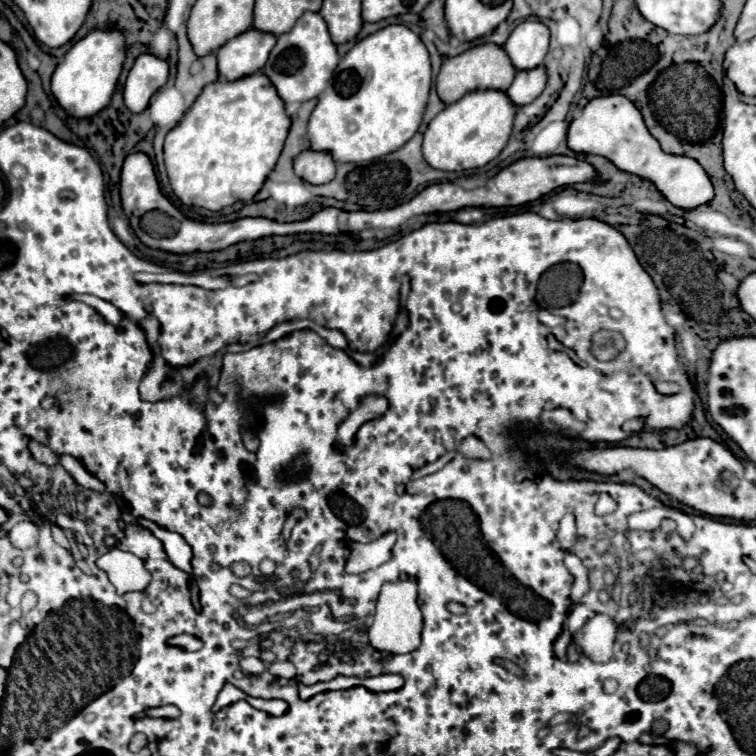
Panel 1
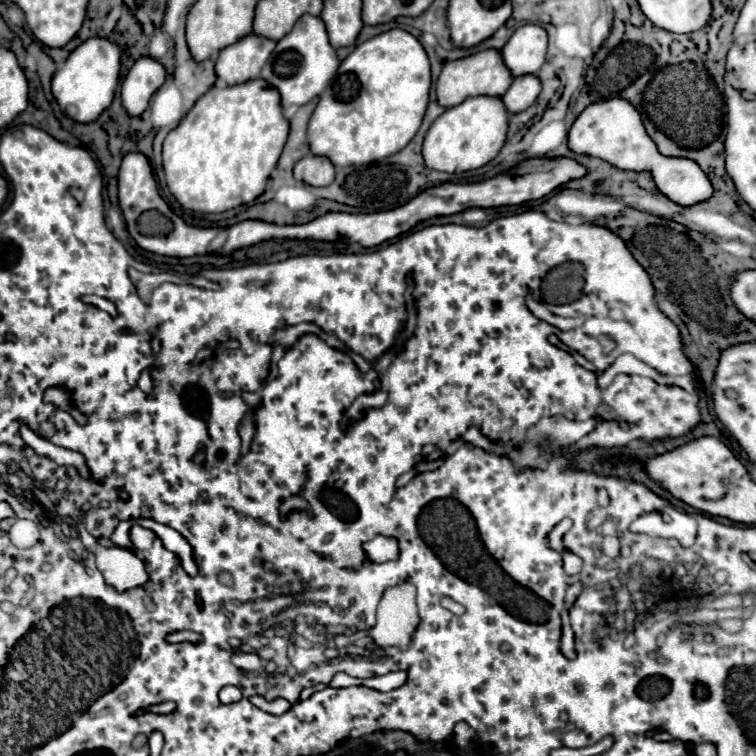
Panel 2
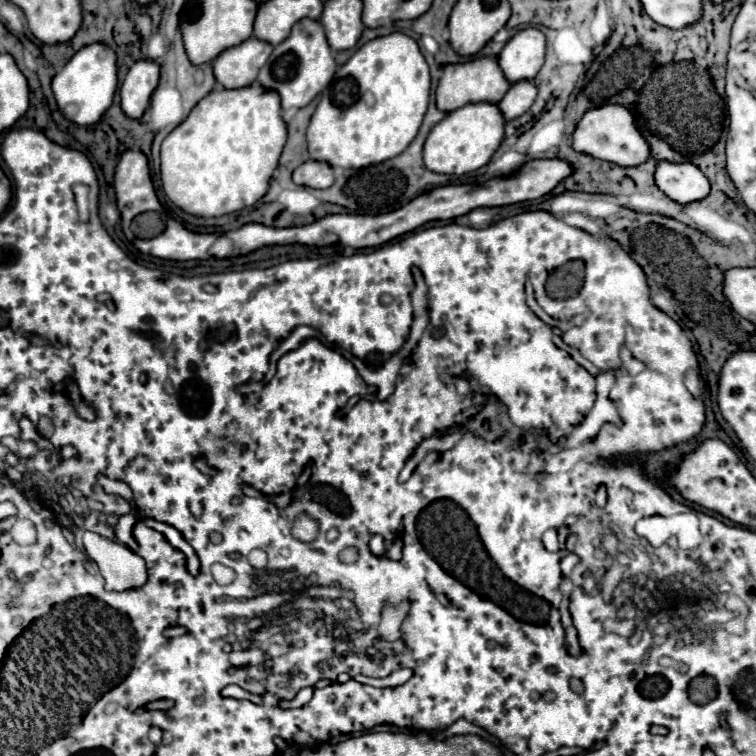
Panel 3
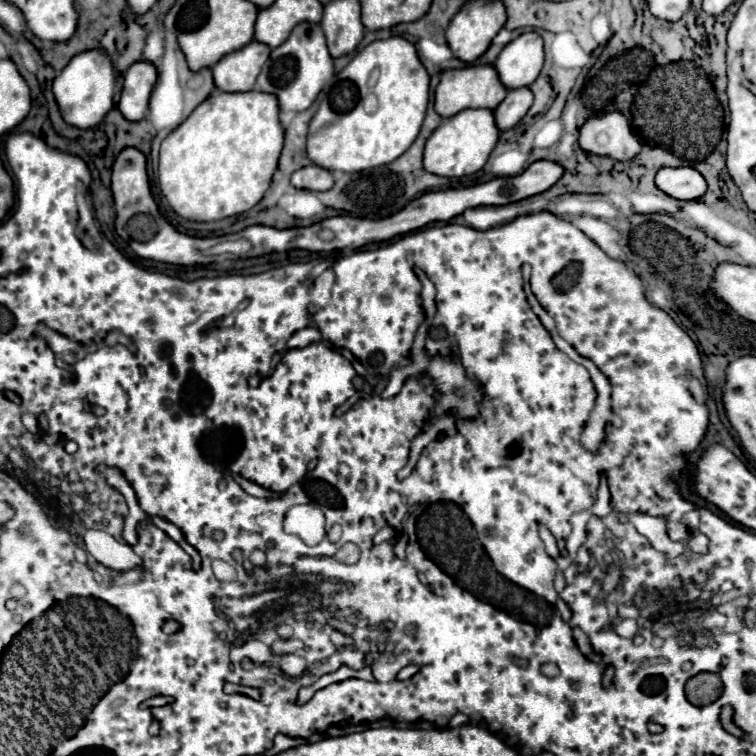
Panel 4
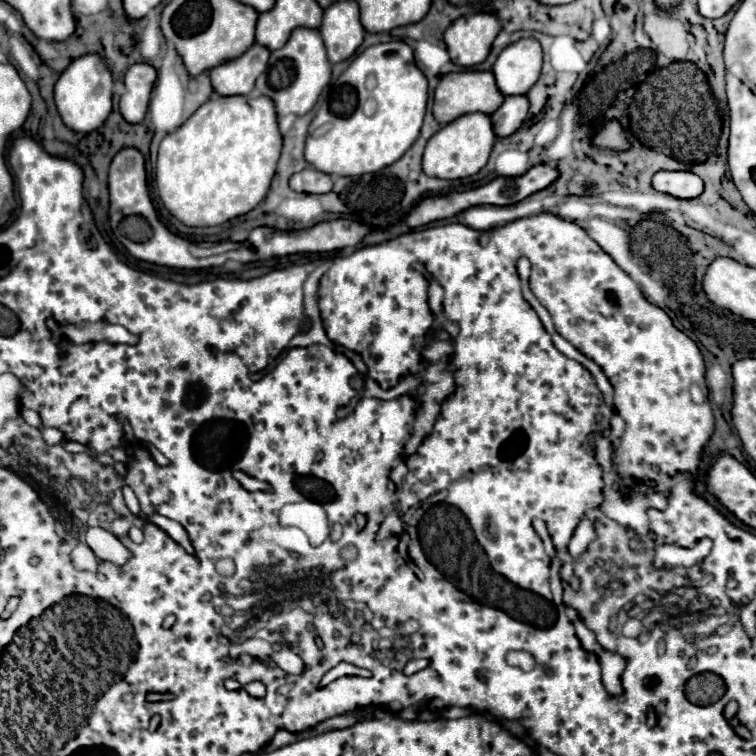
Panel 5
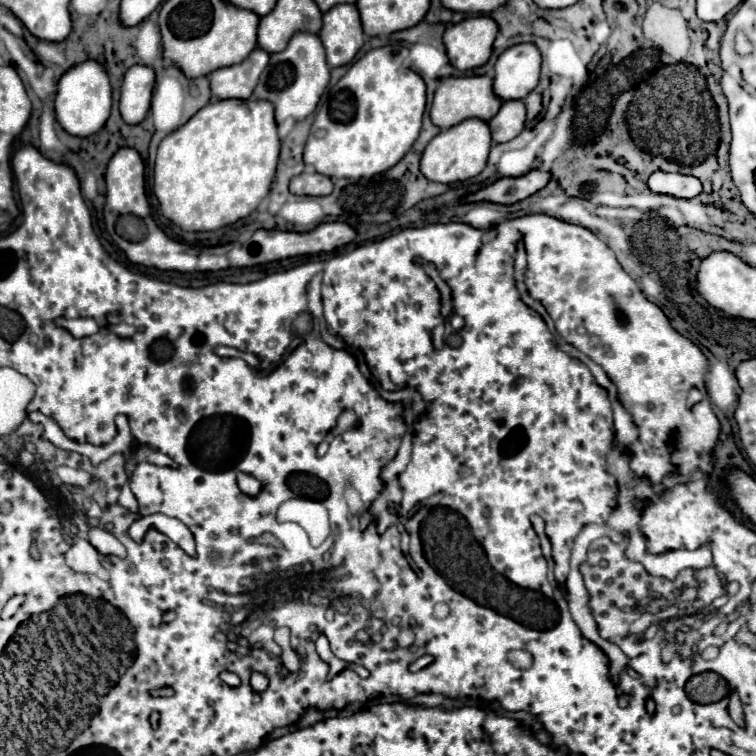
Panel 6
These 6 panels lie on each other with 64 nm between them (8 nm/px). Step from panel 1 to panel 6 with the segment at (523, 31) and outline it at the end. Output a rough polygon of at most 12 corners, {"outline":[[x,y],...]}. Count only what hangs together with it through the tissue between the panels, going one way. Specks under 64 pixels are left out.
{"outline":[[532,42],[504,50],[496,60],[500,100],[526,98],[540,76]]}

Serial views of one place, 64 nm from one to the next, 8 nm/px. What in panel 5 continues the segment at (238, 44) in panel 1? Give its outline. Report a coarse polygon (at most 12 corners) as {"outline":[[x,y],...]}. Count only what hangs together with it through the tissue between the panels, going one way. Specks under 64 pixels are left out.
{"outline":[[254,44],[210,70],[222,96],[254,90],[270,50]]}

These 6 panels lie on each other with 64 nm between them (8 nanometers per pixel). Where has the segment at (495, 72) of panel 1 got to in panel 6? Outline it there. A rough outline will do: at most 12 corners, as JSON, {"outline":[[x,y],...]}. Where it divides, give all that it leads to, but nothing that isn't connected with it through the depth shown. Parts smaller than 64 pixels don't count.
{"outline":[[448,76],[430,116],[446,130],[490,120],[502,100],[488,76]]}

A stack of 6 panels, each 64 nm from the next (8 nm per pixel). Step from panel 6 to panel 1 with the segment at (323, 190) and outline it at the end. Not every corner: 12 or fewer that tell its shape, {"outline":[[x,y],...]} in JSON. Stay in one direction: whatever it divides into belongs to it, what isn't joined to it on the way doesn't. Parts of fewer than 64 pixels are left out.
{"outline":[[304,150],[294,172],[310,184],[326,184],[336,174],[330,152]]}

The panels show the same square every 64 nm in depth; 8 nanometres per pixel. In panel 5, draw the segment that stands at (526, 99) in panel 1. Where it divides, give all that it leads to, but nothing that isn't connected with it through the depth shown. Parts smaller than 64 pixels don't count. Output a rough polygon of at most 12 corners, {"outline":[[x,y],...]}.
{"outline":[[526,94],[506,96],[490,116],[496,136],[516,132],[528,116]]}

